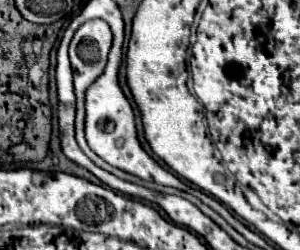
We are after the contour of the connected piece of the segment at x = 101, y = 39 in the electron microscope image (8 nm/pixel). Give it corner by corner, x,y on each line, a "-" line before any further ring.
94,19
84,23
72,43
70,43
70,61
74,69
76,99
84,99
86,89
104,73
108,53
112,47
112,31
108,23

